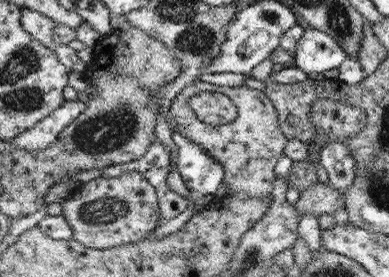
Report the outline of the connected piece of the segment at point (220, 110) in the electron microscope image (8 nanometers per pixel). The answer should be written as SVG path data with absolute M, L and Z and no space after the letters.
M204 91L194 94L190 96L189 104L199 121L208 125L222 126L237 118L237 107L222 93Z

